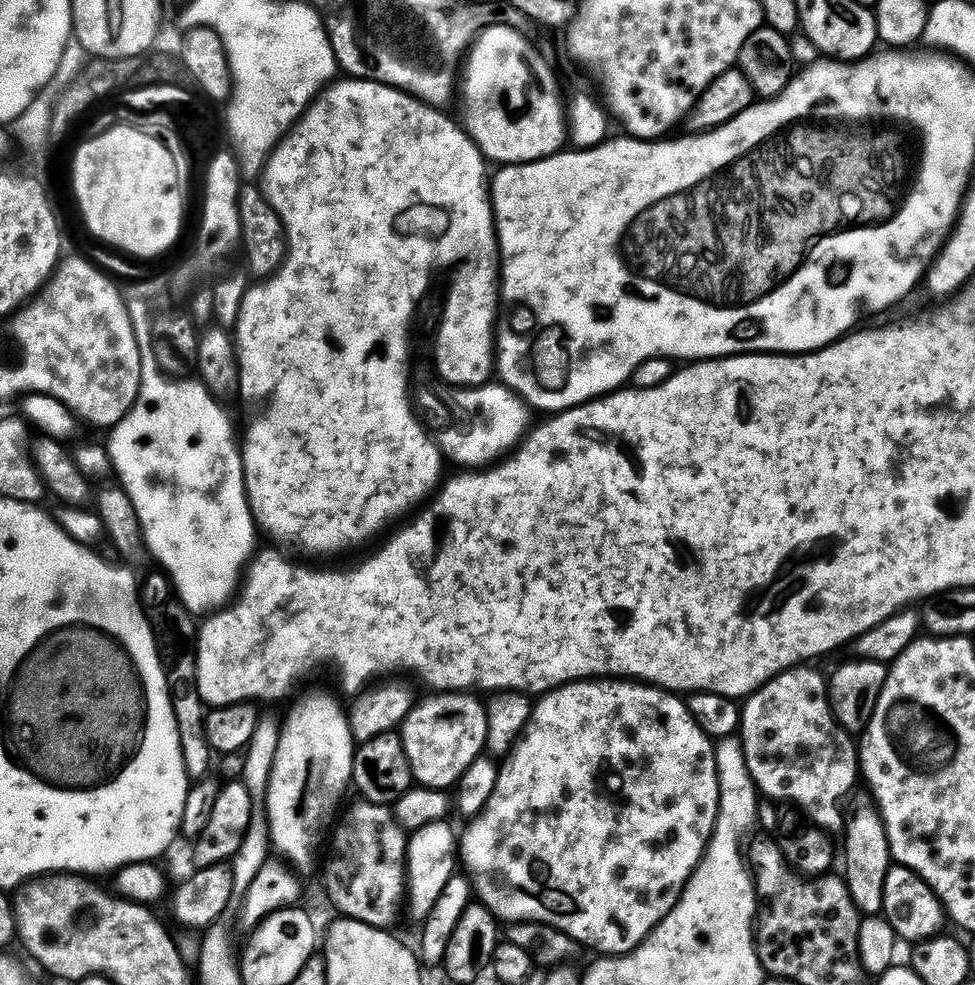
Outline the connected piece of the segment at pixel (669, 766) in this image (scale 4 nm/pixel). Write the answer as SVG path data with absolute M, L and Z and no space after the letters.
M593 678L563 684L553 692L546 692L535 701L532 718L516 745L499 765L493 796L485 808L471 817L464 838L458 844L462 864L468 867L467 875L474 885L479 903L489 909L500 922L523 922L554 926L570 938L574 938L585 949L597 948L604 956L625 956L645 940L664 921L666 914L674 910L680 894L692 871L700 864L704 849L716 829L716 818L720 815L720 787L716 769L716 750L711 735L698 726L690 714L687 703L679 695L665 692L643 682L627 678Z

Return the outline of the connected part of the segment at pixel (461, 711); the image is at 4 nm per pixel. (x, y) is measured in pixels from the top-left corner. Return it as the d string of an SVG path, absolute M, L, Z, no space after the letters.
M454 691L432 694L429 700L421 699L405 718L402 725L404 750L417 785L425 789L451 789L459 783L471 764L482 756L488 743L488 710L475 698L475 695Z

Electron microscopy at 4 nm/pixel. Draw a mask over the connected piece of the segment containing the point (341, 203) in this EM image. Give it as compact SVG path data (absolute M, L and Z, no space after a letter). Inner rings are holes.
M359 78L360 80L344 80L339 82L333 82L320 93L319 96L313 100L312 105L308 107L308 111L300 117L304 124L299 120L296 122L300 125L304 131L307 131L311 136L316 136L316 140L310 141L311 144L316 144L316 172L320 172L320 196L316 196L316 244L312 244L312 236L308 236L308 232L292 232L292 238L288 241L288 255L284 257L283 264L280 265L279 272L273 274L273 276L267 277L263 282L256 282L256 285L249 287L244 293L242 298L242 306L240 307L240 313L238 314L238 322L234 329L234 343L236 346L236 355L240 358L240 390L238 393L239 399L244 399L244 404L248 407L248 416L252 421L248 424L248 433L242 436L242 455L244 458L244 485L248 487L248 505L252 508L252 516L256 519L259 531L261 533L269 532L274 539L280 544L289 544L292 548L301 548L304 552L313 552L316 556L336 556L339 552L352 552L355 548L360 548L363 544L368 544L380 531L383 530L387 524L392 524L395 520L400 519L409 508L414 507L422 500L427 501L429 497L437 491L438 485L441 483L440 471L443 470L445 461L442 459L442 453L433 437L427 436L424 433L422 425L416 421L416 416L412 413L412 404L410 400L410 348L408 347L408 331L412 328L412 319L416 316L416 308L420 308L424 304L424 300L433 308L434 311L444 313L440 316L440 329L436 332L436 368L440 371L440 376L444 380L449 380L449 385L463 386L466 388L479 388L482 384L487 384L493 379L494 376L494 333L498 328L498 305L502 300L502 265L500 262L500 241L496 238L496 213L492 210L492 198L490 195L490 176L489 173L484 173L484 164L486 165L486 158L480 153L480 148L468 135L467 131L459 123L455 124L450 117L444 116L445 114L441 109L432 108L429 104L424 104L422 101L417 100L415 96L409 94L409 92L401 92L399 88L392 87L389 84L383 84L376 78ZM336 136L352 136L352 140L348 140L348 144L352 144L352 148L348 148L348 152L352 152L352 156L340 156L340 148L336 148L336 144L340 144L340 140L336 140ZM350 336L370 336L370 352L384 352L384 354L400 354L400 392L396 392L398 400L396 402L388 402L388 408L384 410L382 406L382 394L380 394L380 386L376 384L368 384L366 386L366 402L364 402L364 408L358 408L358 410L346 410L342 414L350 414L346 418L366 418L366 420L352 420L352 426L320 426L320 444L304 444L308 448L304 450L290 450L290 448L284 448L284 440L288 436L288 426L292 426L290 420L290 404L296 404L296 398L294 402L290 400L290 390L304 390L304 392L312 392L316 388L324 388L324 390L332 390L330 400L334 402L336 400L344 400L346 394L334 394L334 390L340 390L338 386L338 362L344 362L344 360L338 360L336 354L334 354L334 346L330 346L334 342L334 338L350 338Z

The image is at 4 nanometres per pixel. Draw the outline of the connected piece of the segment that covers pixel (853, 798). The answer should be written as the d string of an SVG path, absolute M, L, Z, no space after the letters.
M867 790L849 792L842 805L842 811L844 814L842 829L842 837L844 836L844 848L842 844L843 879L848 885L858 911L865 917L880 916L884 911L886 874L894 864L884 820L880 816L876 801L872 799L871 792Z

